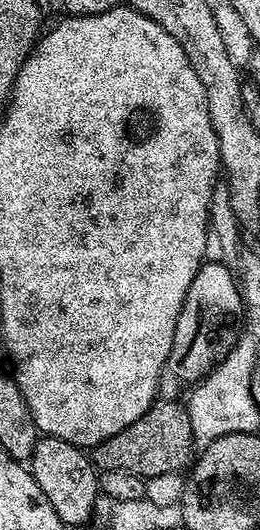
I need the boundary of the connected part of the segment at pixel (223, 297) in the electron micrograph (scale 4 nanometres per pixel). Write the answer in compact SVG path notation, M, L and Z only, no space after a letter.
M207 260L186 293L175 324L167 368L182 381L198 383L236 344L243 318L243 294L235 274L222 263Z

